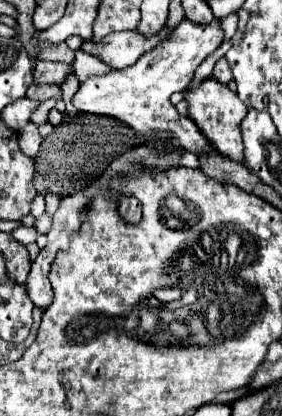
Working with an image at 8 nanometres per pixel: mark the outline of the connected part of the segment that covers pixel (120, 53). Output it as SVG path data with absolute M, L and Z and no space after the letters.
M164 27L154 37L146 37L136 31L110 33L110 35L106 35L106 39L102 39L98 43L94 43L92 39L84 41L82 51L90 51L90 55L98 55L98 59L102 59L102 63L110 63L110 67L122 69L122 67L136 63L138 57L142 57L148 49L162 43L170 33L172 33L172 29L168 29L168 27Z

